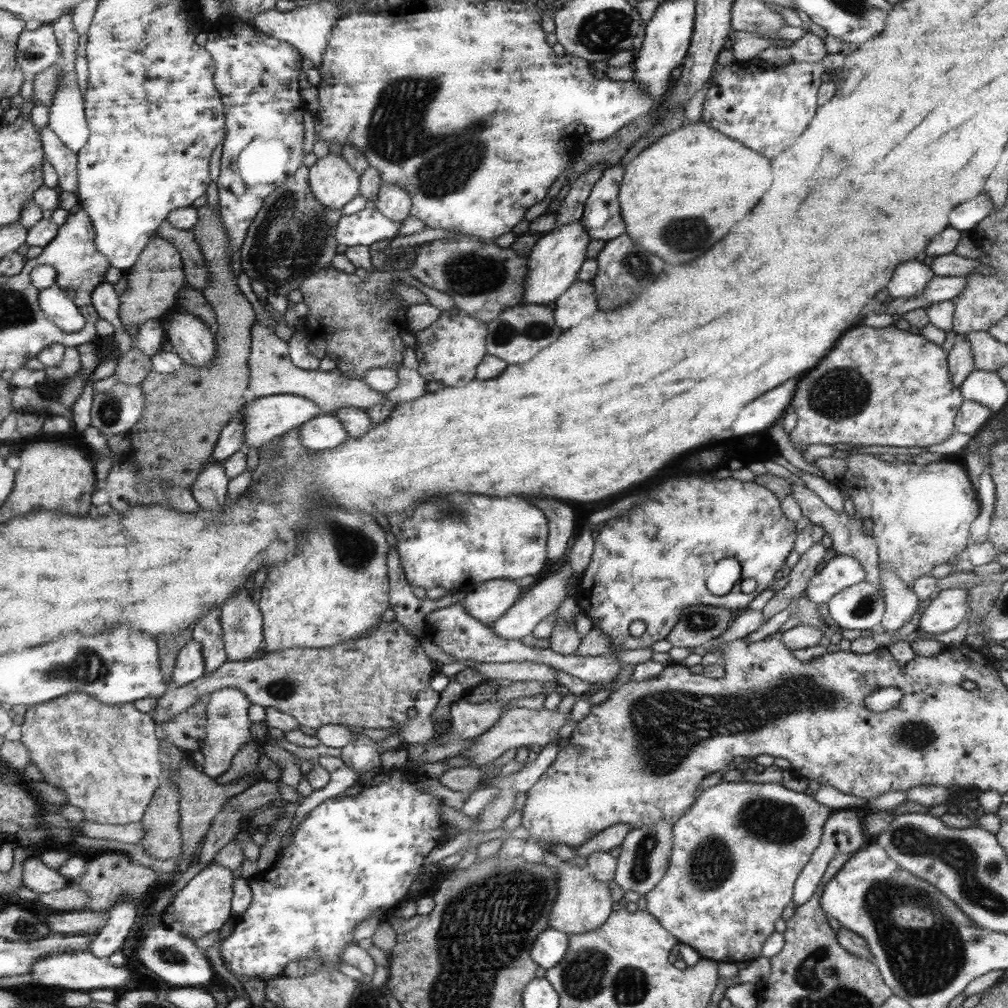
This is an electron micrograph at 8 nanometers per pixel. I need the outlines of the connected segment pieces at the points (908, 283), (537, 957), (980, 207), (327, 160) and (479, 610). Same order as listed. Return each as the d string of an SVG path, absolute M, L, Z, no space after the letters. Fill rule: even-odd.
M913 259L897 266L897 270L893 272L893 282L889 282L885 289L893 299L915 298L923 293L931 278L932 270L921 261Z
M551 925L541 931L531 950L533 962L536 962L543 970L553 968L564 957L568 947L568 935L555 930Z
M979 193L976 197L970 198L969 201L958 205L948 215L948 227L955 230L971 231L975 226L989 215L993 204L989 196Z
M328 153L319 158L309 166L307 176L311 194L329 210L341 210L359 193L360 175L340 154Z
M493 579L483 581L468 589L460 603L478 622L489 625L495 623L519 596L519 585L514 580Z

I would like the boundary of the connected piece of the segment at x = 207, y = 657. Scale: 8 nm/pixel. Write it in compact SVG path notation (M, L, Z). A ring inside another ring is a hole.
M210 608L204 617L190 628L192 640L201 645L201 655L205 664L202 676L211 675L227 662L221 641L221 625L219 625L216 610L217 608Z

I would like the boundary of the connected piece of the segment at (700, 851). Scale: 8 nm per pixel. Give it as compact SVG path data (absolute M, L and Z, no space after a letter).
M741 780L737 782L720 781L709 786L696 796L695 802L691 808L672 823L672 835L675 839L671 856L669 857L668 870L661 877L659 884L655 888L644 894L646 911L656 918L662 927L665 927L669 934L677 938L679 943L690 946L702 958L717 962L737 963L750 962L761 955L761 949L764 948L764 942L773 933L773 924L781 916L783 908L791 900L791 890L794 889L796 878L800 870L807 864L809 857L815 852L817 845L820 844L820 838L824 830L825 821L830 817L832 810L820 803L817 803L813 797L802 792L791 791L781 783L751 783Z

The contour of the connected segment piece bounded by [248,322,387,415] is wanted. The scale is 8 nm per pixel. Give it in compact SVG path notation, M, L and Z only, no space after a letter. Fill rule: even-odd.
M258 322L252 326L252 353L248 358L249 390L254 397L264 397L278 394L297 395L320 406L322 414L333 415L341 405L367 410L368 406L387 402L383 393L373 390L361 379L349 378L337 367L329 371L303 370L297 367L288 354L288 343L279 339L273 329Z

